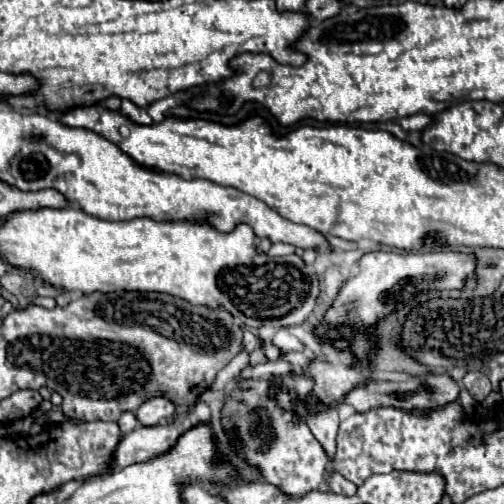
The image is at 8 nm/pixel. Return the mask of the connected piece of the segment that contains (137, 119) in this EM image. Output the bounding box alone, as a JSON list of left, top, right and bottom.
[120,99,152,125]

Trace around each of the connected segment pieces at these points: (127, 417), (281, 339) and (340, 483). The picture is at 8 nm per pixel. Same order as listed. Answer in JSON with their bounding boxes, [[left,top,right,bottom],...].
[[118,411,138,433],[272,329,302,351],[326,473,356,497]]

